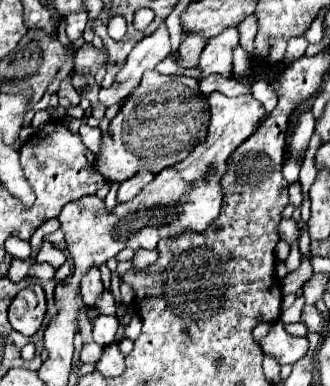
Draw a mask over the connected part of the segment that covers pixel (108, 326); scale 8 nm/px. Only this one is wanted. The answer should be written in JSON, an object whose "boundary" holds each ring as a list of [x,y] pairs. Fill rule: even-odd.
{"boundary":[[[99,315],[95,321],[93,321],[93,339],[105,347],[113,341],[115,337],[115,331],[117,331],[117,319],[115,317],[107,317],[107,315]]]}

